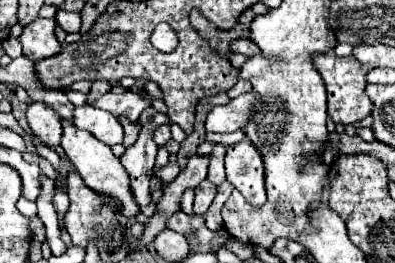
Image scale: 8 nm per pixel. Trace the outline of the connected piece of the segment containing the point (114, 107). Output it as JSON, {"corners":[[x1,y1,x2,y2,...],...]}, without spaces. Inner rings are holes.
{"corners":[[109,91,97,101,97,107,111,111,113,115,125,115,129,119,131,117,137,119,143,109,151,107,151,103,153,103,153,99,147,97,147,95,139,95,139,93,133,93,133,91,125,91,121,95,115,95,115,93]]}

